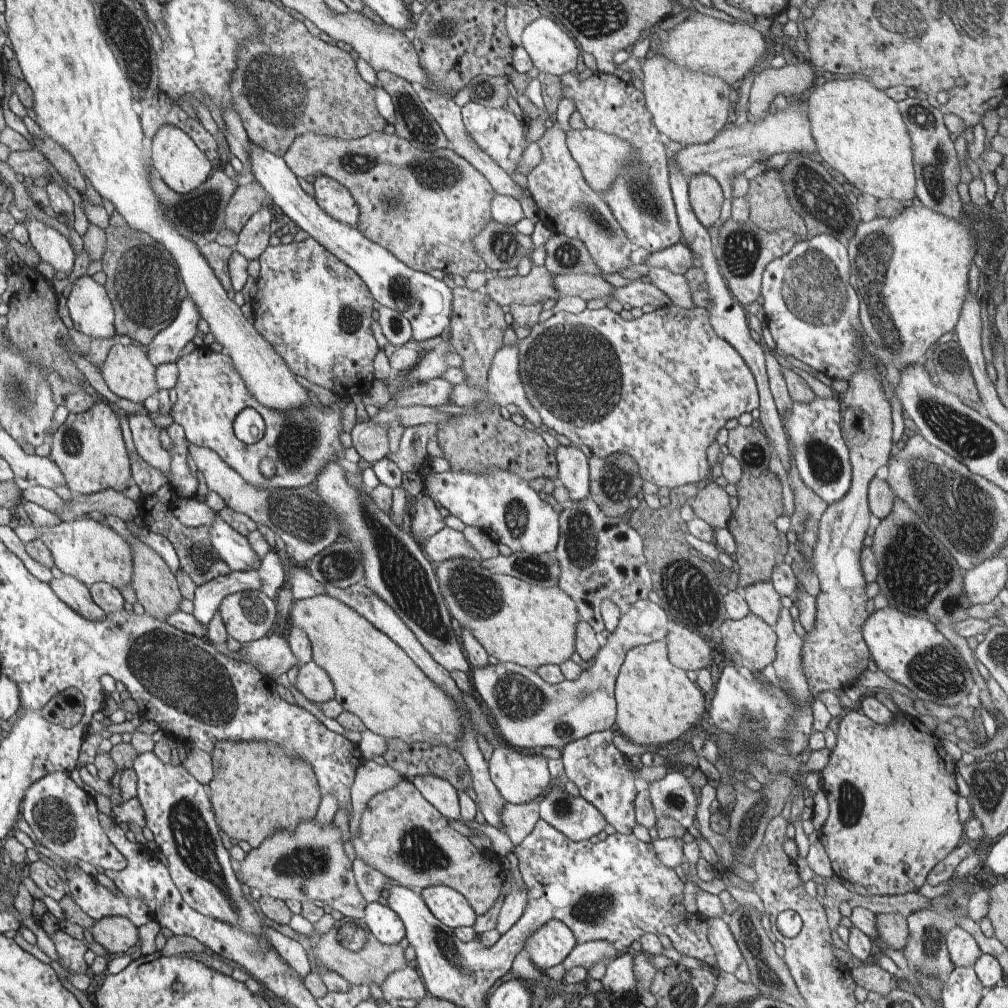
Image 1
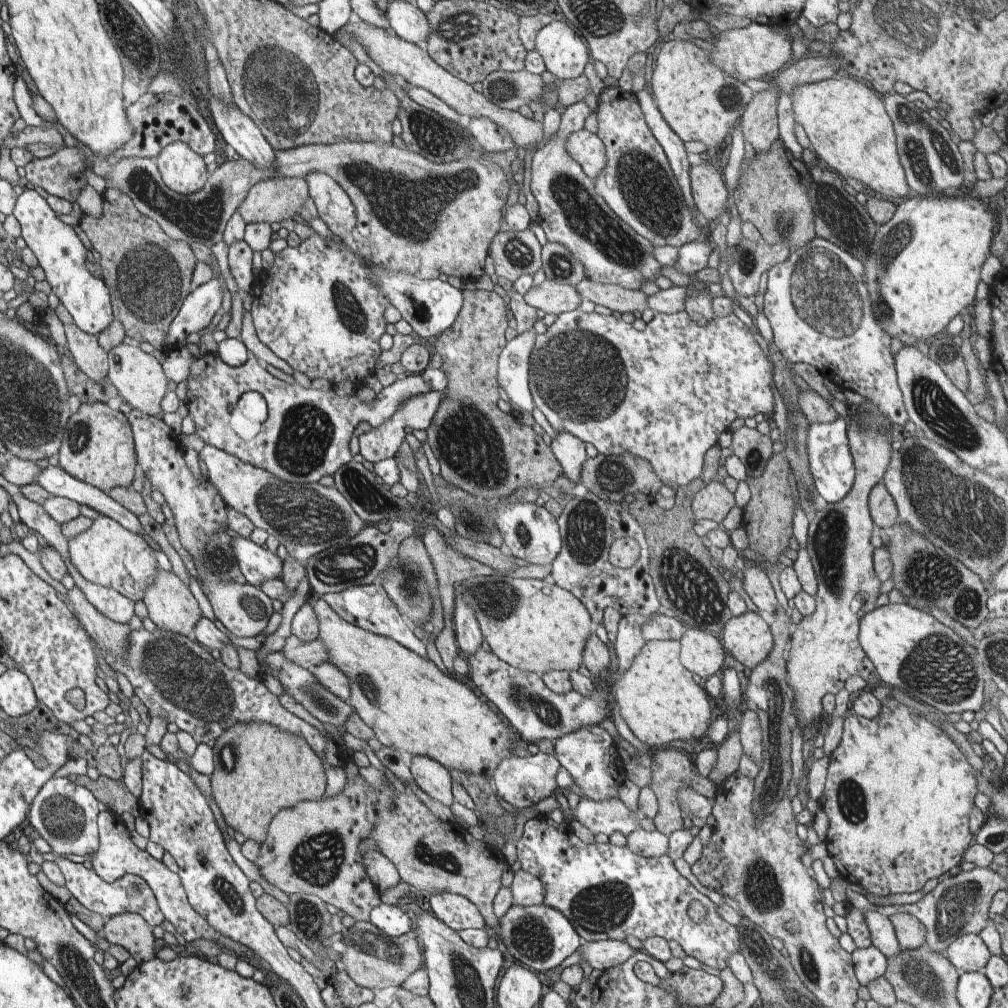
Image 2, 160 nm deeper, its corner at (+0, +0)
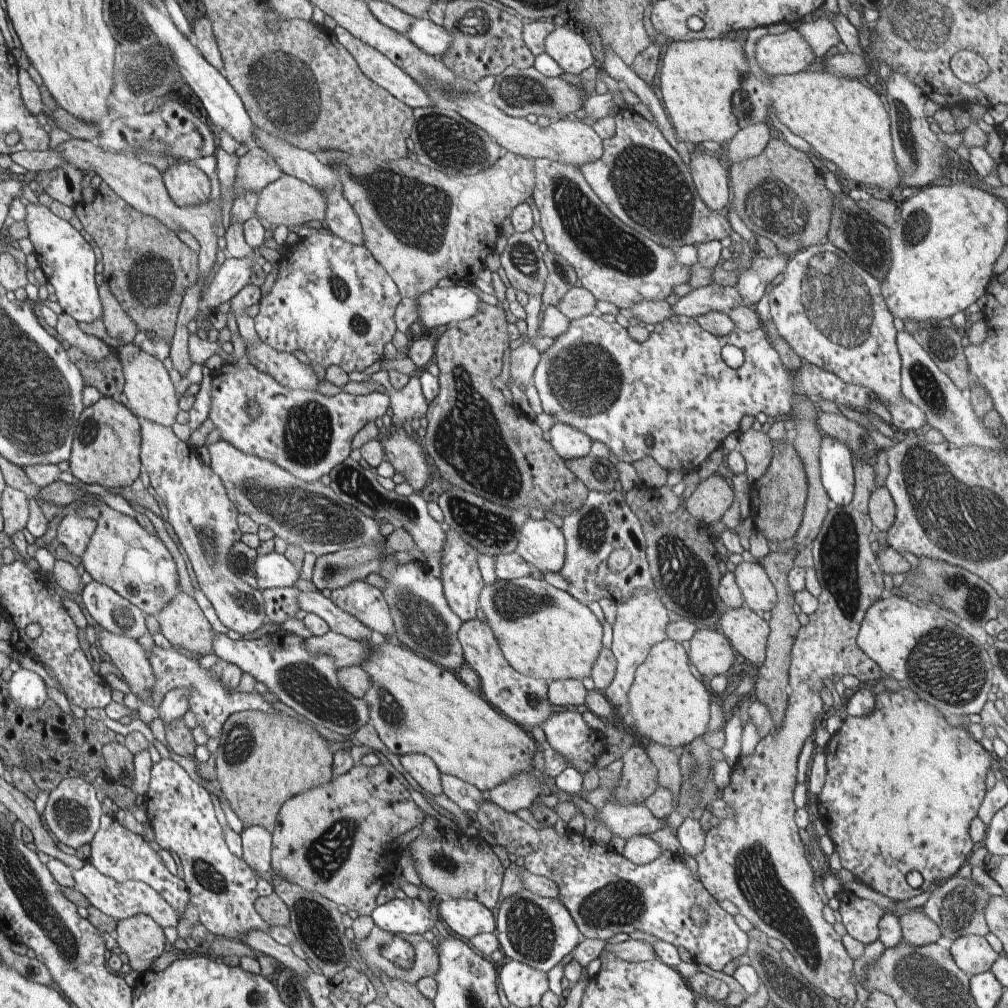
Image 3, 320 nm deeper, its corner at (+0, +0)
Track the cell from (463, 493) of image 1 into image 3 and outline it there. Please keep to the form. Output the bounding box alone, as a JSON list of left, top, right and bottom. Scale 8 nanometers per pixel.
[515,516,565,573]

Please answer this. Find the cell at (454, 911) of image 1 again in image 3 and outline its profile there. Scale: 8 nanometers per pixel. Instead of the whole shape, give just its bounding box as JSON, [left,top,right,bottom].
[436,899,496,940]

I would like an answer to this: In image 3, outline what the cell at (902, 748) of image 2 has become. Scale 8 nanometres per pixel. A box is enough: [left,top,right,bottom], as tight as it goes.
[817,685,994,901]

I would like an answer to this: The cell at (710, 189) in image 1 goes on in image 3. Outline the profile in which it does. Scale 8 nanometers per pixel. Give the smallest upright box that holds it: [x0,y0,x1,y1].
[689,147,731,212]

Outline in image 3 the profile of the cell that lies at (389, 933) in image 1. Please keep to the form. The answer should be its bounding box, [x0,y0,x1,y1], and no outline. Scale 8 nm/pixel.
[371,896,440,935]

